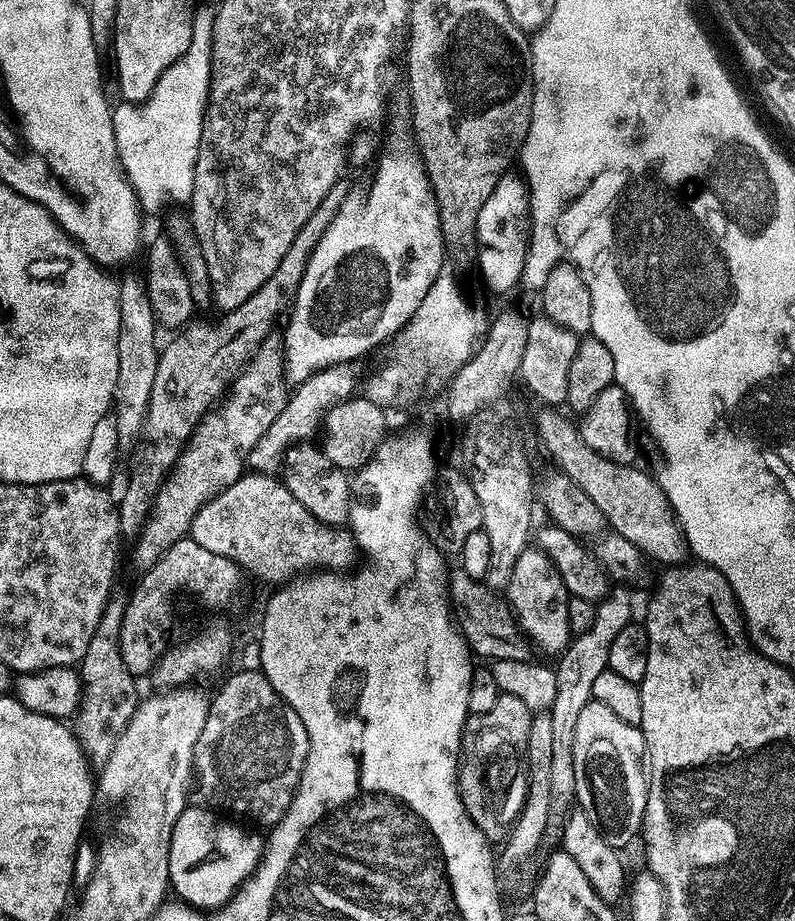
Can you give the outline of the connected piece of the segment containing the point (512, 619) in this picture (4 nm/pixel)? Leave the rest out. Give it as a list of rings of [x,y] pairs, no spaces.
[[[456,570],[448,577],[448,598],[452,605],[452,615],[464,640],[477,657],[485,656],[485,661],[526,660],[530,656],[530,644],[520,631],[519,623],[507,599],[499,600],[497,593],[487,583],[472,580],[470,574]]]

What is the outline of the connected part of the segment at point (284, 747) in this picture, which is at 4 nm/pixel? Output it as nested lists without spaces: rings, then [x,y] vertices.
[[[236,672],[221,686],[220,693],[211,697],[206,726],[202,726],[202,734],[198,734],[198,742],[194,746],[192,775],[195,799],[197,796],[203,807],[217,813],[274,826],[292,805],[307,757],[308,735],[306,726],[302,726],[302,718],[298,718],[296,711],[284,703],[263,672]]]

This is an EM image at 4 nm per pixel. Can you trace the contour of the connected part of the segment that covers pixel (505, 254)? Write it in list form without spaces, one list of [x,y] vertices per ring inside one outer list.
[[[505,174],[494,186],[494,194],[486,198],[482,210],[478,210],[476,243],[478,245],[478,269],[484,280],[496,292],[508,292],[521,283],[520,275],[528,253],[530,217],[528,215],[528,186],[519,175]]]

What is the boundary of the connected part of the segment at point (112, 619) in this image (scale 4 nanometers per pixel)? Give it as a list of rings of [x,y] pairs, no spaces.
[[[116,594],[109,599],[94,630],[94,638],[90,638],[90,646],[86,646],[86,654],[78,665],[80,707],[76,709],[74,731],[76,739],[80,741],[80,749],[93,766],[103,766],[110,758],[110,754],[114,754],[114,746],[118,746],[118,738],[126,730],[138,703],[138,695],[136,696],[138,680],[130,674],[130,670],[126,670],[126,662],[122,662],[120,649],[125,603],[123,595],[120,597]]]

